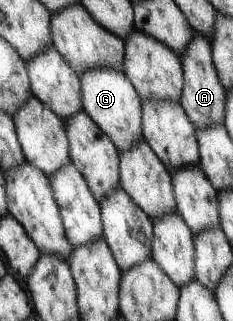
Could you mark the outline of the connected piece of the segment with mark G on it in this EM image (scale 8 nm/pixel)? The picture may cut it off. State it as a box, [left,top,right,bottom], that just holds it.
[79,68,143,152]

